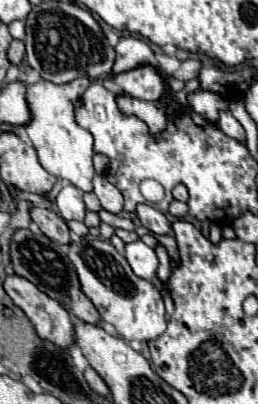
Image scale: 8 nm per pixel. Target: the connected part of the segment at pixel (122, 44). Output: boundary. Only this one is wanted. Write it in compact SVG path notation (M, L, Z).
M136 36L120 38L120 42L116 46L116 60L114 60L114 66L112 66L112 74L128 72L128 70L134 70L138 66L154 66L154 68L158 68L164 82L170 84L172 88L176 86L176 80L158 66L158 62L154 58L154 52L150 50L150 46L144 40L136 38Z

